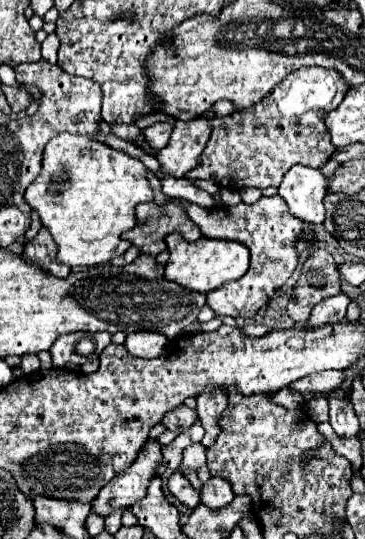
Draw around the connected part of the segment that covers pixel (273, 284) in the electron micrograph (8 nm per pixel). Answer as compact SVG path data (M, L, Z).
M149 172L149 184L153 188L153 202L159 206L165 206L169 202L179 202L191 222L201 230L205 238L217 238L217 240L237 240L245 244L251 252L251 266L247 274L237 280L229 282L213 292L207 294L207 302L213 308L217 316L255 316L257 310L287 282L287 278L293 274L297 266L297 252L295 252L295 242L297 234L303 230L303 222L293 216L281 200L281 196L263 196L255 204L237 204L237 206L213 206L213 208L203 208L193 202L187 202L183 198L169 198L161 192L161 180Z

